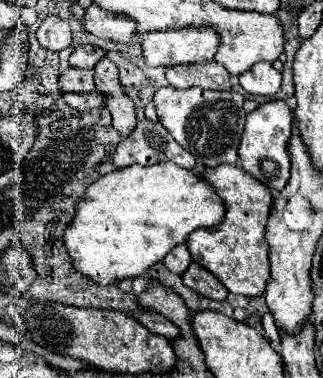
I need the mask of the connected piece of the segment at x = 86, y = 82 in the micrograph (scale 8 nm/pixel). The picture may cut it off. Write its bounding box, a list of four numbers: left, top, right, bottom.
[60,67,94,93]

